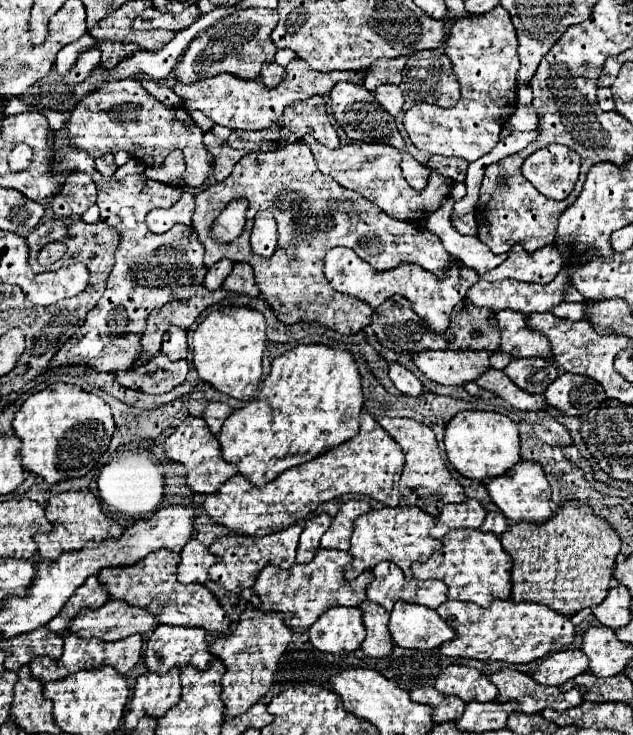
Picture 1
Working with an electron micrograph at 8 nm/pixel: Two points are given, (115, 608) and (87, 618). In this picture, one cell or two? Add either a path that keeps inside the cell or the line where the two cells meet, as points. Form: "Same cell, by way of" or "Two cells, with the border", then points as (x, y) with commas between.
Same cell, by way of (102, 615), (94, 623)

